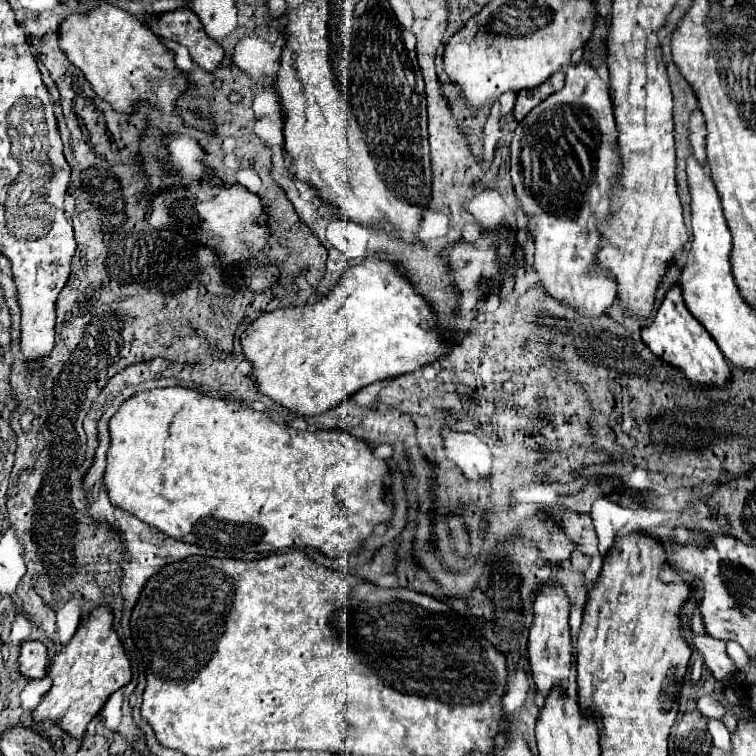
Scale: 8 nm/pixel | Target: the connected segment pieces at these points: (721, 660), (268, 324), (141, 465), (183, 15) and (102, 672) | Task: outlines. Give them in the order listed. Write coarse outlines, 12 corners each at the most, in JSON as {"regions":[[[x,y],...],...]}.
{"regions":[[[692,632],[692,641],[718,682],[736,672],[726,644]],[[376,254],[240,338],[260,394],[316,416],[446,352]],[[194,388],[110,418],[112,506],[202,548],[354,552],[386,464]],[[190,10],[158,14],[154,32],[186,46],[206,72],[224,58]],[[96,608],[48,668],[32,712],[82,740],[108,696],[132,678]]]}

